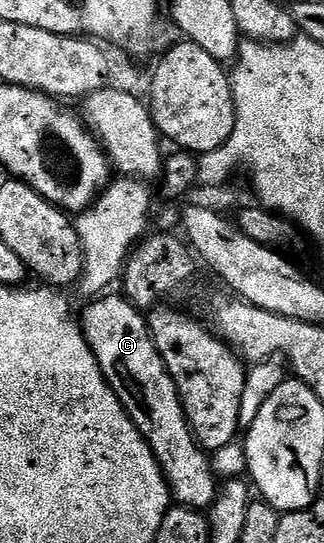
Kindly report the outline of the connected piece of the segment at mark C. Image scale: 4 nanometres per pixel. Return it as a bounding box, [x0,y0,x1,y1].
[82,293,218,509]

